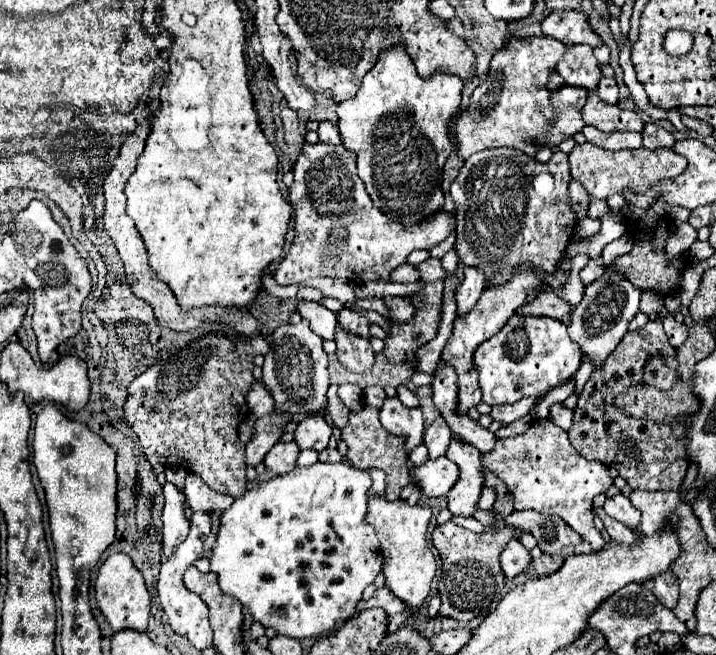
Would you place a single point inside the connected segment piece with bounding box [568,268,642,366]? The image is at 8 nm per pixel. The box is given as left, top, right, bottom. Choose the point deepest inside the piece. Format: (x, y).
(599, 322)

